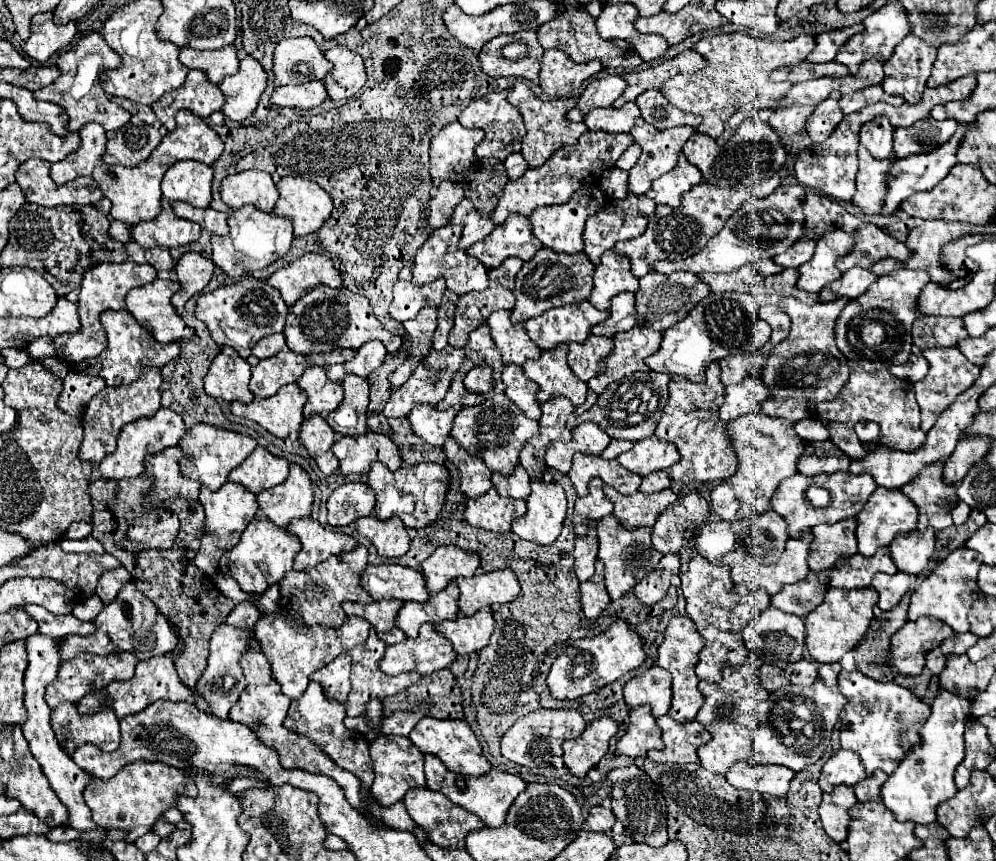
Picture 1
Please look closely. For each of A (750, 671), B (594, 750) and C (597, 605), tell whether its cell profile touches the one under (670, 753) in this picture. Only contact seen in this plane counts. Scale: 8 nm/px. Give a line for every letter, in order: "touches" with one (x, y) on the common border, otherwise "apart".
A: touches (706, 730)
B: apart
C: apart

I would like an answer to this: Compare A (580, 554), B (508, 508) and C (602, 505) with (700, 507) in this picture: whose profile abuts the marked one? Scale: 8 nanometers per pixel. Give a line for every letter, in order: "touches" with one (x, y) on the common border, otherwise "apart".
A: apart
B: apart
C: apart

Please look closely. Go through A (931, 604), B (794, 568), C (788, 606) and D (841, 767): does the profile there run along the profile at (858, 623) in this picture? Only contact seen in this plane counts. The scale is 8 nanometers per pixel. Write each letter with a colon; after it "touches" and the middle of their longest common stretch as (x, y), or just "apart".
A: apart
B: apart
C: touches (819, 604)
D: apart

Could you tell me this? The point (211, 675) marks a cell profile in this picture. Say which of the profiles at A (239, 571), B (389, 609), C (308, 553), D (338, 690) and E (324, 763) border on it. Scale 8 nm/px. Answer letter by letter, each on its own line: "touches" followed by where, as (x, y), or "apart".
A: apart
B: apart
C: apart
D: apart
E: touches (242, 672)

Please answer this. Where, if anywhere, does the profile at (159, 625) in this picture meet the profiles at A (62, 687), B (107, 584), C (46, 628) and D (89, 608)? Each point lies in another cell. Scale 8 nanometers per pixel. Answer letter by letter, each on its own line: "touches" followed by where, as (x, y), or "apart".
A: touches (102, 655)
B: touches (118, 593)
C: touches (80, 634)
D: touches (99, 612)

